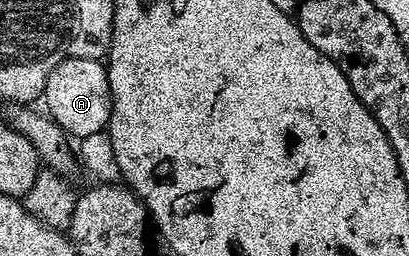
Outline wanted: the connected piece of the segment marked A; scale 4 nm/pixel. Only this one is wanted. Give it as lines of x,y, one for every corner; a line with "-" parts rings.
63,58
46,80
42,102
48,105
48,117
53,118
65,135
73,139
81,140
91,133
104,132
112,115
112,93
108,83
107,65
99,58

